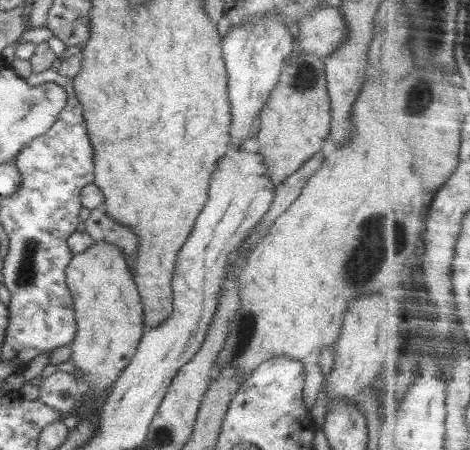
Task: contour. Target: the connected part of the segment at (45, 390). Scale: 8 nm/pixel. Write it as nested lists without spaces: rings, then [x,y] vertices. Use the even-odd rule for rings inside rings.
[[[55,371],[43,379],[38,387],[38,399],[47,403],[47,406],[53,406],[55,410],[59,410],[63,414],[71,412],[77,406],[77,402],[83,399],[83,384],[73,375],[63,371]]]

